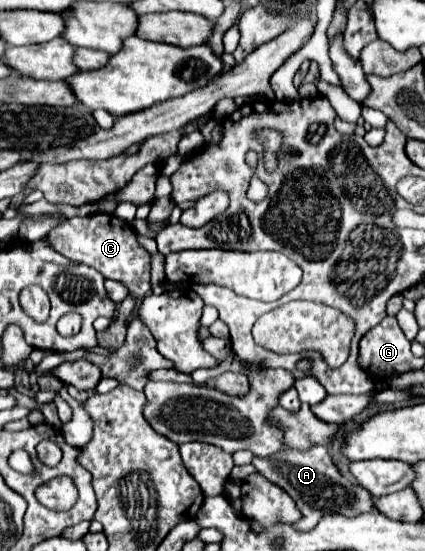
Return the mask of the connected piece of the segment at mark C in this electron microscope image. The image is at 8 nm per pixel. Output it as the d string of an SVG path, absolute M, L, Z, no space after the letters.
M95 213L87 217L71 217L65 223L53 227L45 239L63 257L89 265L107 279L123 283L129 289L129 295L137 297L137 301L141 301L151 291L151 253L139 245L135 229L117 215Z

